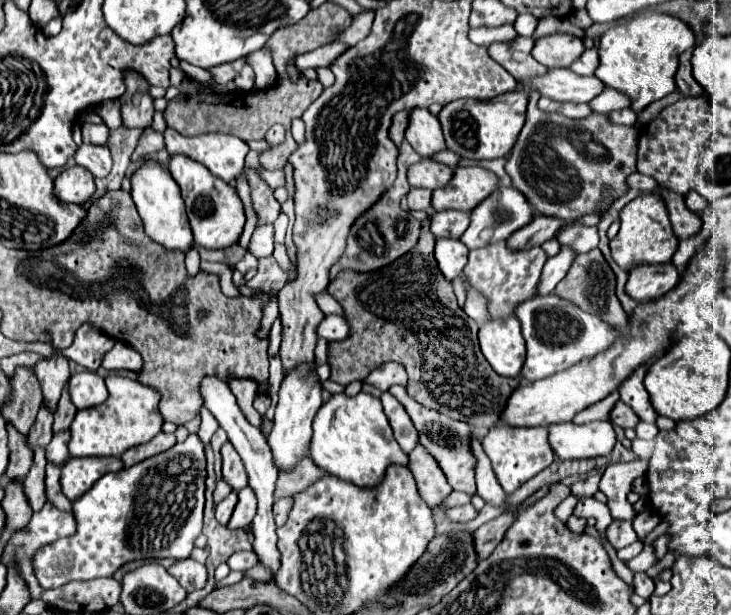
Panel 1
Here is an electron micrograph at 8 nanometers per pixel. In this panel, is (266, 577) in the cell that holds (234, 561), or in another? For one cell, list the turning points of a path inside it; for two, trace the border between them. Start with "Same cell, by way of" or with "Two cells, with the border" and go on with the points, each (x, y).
Two cells, with the border (244, 573), (252, 569), (252, 567), (255, 567), (259, 562)

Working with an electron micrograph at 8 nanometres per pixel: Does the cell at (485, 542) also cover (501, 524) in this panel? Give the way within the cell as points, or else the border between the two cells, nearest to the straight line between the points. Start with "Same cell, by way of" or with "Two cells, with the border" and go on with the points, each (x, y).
Same cell, by way of (492, 533)

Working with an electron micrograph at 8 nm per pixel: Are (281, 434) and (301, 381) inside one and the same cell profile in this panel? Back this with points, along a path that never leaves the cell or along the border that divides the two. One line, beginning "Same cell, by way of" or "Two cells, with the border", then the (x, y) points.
Same cell, by way of (280, 433), (289, 420)

